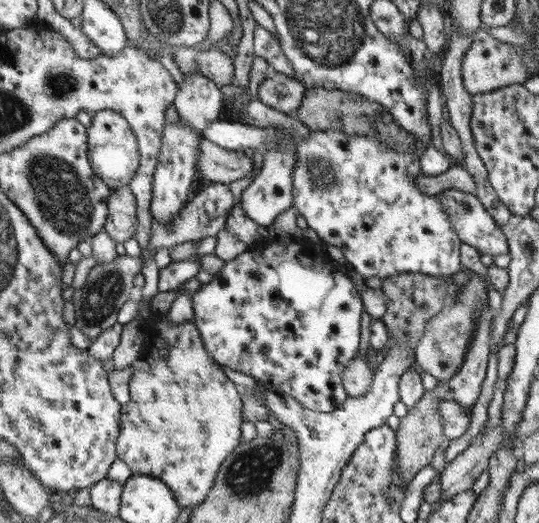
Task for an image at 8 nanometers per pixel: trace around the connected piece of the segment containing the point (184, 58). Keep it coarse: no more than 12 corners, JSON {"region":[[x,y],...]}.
{"region":[[171,47],[182,73],[202,72],[219,86],[236,82],[221,50]]}

